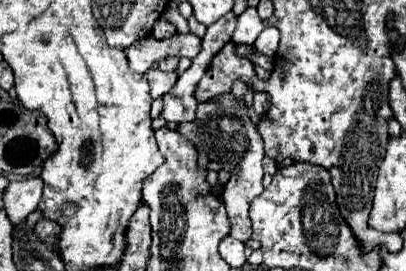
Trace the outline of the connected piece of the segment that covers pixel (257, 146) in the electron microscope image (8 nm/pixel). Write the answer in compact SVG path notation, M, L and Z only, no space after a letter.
M231 94L221 96L217 102L199 104L197 108L197 120L181 124L179 132L197 148L207 152L211 160L217 160L223 164L227 172L231 172L231 180L225 184L225 206L231 220L231 236L239 242L251 240L251 226L249 226L249 206L251 200L257 198L263 192L263 166L261 160L265 156L263 140L255 128L255 124L247 116L247 106L243 102L237 102Z

